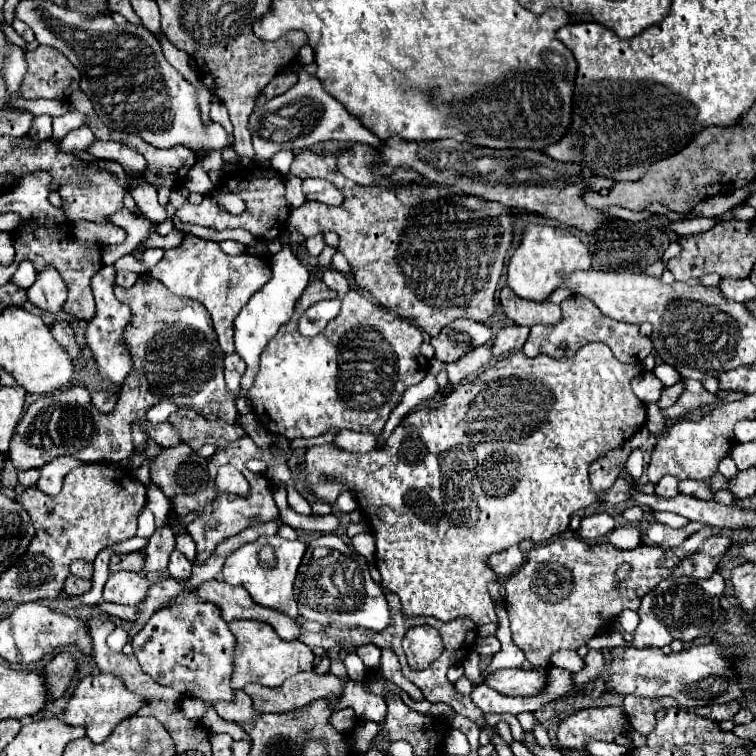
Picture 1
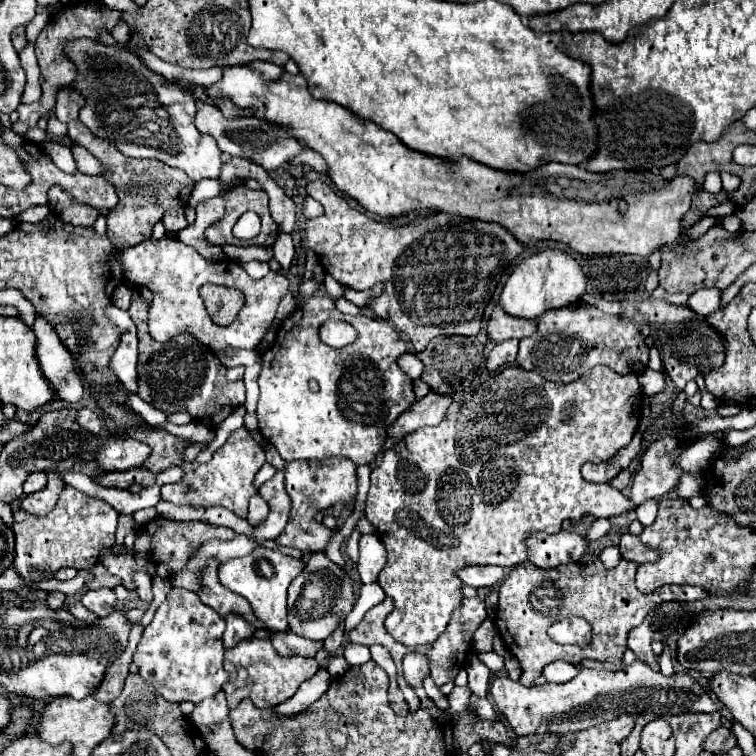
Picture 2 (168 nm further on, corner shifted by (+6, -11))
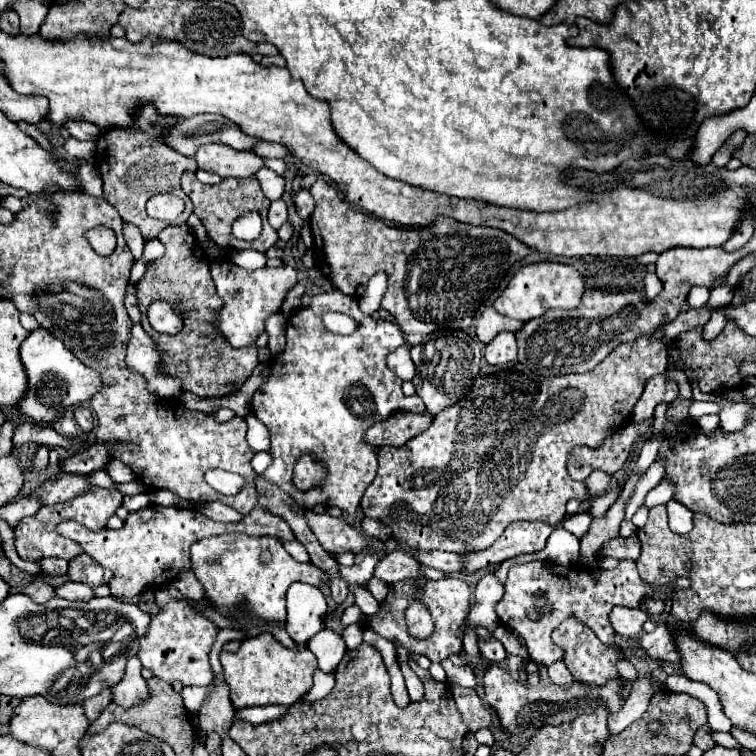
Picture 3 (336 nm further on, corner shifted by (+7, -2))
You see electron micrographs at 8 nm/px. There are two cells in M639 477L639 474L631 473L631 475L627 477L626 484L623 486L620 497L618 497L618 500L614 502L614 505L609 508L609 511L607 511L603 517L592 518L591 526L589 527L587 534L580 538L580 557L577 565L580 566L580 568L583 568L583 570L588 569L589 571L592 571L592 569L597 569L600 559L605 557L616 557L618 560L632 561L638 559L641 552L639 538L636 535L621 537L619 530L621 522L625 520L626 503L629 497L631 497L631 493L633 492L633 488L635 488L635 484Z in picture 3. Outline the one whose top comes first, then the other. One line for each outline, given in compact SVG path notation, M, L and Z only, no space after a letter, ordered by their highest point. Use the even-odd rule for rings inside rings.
M631 473L627 477L620 497L609 508L609 511L603 517L592 518L587 534L580 538L580 557L577 565L583 570L592 571L592 569L597 569L600 562L597 558L599 548L607 541L620 536L620 525L625 520L625 506L639 477L639 474Z
M631 535L630 537L617 536L599 548L597 558L600 560L605 557L616 557L618 560L636 561L640 552L640 541L636 535Z

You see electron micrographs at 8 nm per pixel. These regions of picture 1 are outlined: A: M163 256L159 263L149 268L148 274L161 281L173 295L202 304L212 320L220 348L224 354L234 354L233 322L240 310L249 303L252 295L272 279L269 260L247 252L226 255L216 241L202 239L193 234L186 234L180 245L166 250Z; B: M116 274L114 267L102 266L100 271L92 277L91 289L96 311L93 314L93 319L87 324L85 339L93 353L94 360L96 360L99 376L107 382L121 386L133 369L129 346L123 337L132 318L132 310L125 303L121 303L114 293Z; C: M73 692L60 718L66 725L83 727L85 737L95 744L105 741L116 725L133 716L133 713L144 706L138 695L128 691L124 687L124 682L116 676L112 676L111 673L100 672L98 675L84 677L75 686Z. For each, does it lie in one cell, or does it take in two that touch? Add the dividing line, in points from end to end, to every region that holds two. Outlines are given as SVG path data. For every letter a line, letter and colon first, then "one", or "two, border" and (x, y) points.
A: one
B: one
C: one

